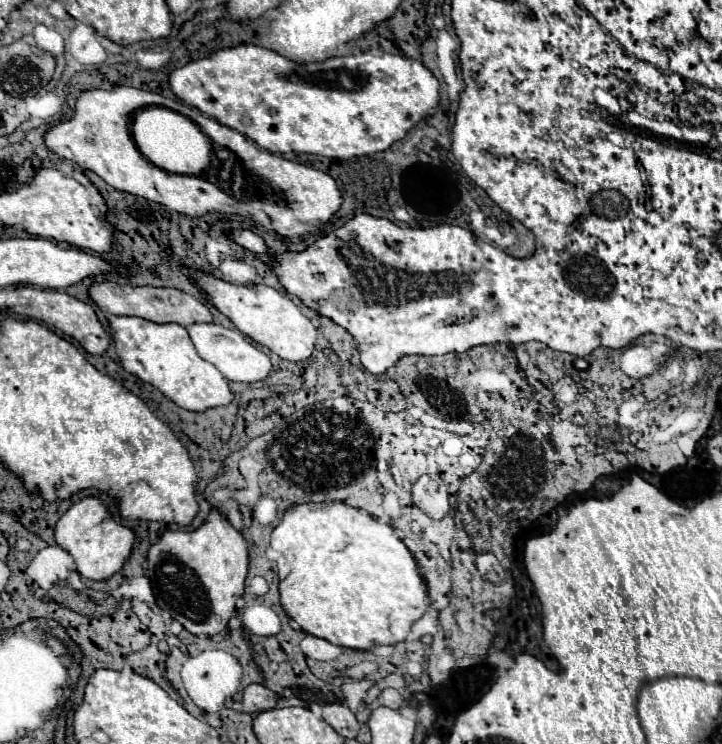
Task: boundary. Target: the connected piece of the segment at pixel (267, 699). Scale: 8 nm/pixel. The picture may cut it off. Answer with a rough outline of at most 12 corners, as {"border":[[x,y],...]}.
{"border":[[261,683],[243,691],[241,709],[259,713],[277,705],[277,693]]}

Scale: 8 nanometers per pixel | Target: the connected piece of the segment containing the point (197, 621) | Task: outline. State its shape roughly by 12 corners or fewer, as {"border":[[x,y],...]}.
{"border":[[217,511],[149,549],[157,605],[189,633],[227,631],[243,535]]}

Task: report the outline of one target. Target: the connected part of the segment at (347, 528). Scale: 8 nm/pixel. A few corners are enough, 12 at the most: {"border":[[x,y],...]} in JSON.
{"border":[[343,501],[273,529],[281,605],[349,649],[427,613],[395,529]]}

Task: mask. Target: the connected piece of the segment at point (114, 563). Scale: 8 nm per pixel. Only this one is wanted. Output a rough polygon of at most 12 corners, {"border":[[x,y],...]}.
{"border":[[99,497],[57,521],[55,539],[83,577],[121,571],[135,533]]}

